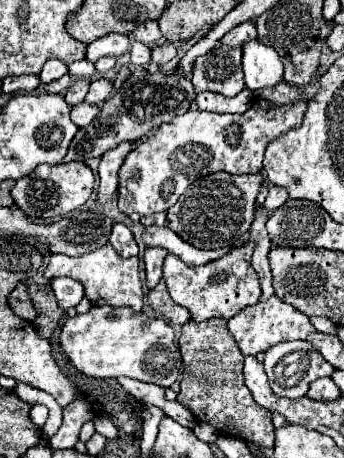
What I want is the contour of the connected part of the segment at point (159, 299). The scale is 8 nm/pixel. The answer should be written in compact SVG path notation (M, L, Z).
M161 280L153 290L149 290L147 294L147 302L151 306L151 310L165 318L167 322L171 324L187 324L189 322L189 310L175 304L171 300L171 296L167 294L167 286L165 286L165 280Z

